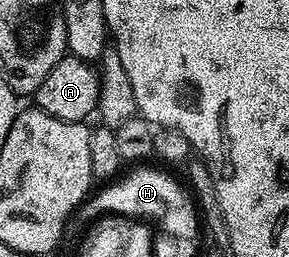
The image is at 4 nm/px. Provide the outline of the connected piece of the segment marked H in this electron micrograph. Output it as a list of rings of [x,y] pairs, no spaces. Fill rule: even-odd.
[[[141,164],[129,169],[128,174],[123,173],[120,177],[117,177],[114,181],[103,185],[102,190],[98,189],[86,200],[82,202],[75,211],[72,219],[67,221],[65,235],[78,236],[85,228],[86,224],[92,220],[104,215],[104,214],[118,214],[120,216],[130,216],[132,220],[143,220],[156,222],[160,225],[161,231],[172,236],[176,236],[178,239],[188,239],[195,241],[197,239],[198,228],[200,232],[200,218],[196,209],[196,202],[191,194],[191,191],[183,184],[183,186],[168,173],[158,169],[150,167],[150,164]]]

